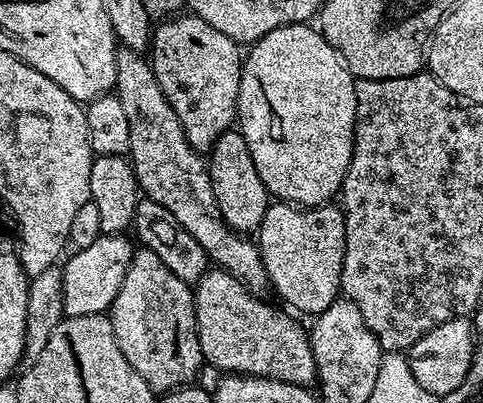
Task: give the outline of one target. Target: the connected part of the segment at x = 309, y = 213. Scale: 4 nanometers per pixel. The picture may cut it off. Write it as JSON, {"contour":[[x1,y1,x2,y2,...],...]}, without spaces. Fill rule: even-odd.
{"contour":[[285,201,271,202,264,213,264,221,260,221,258,226,256,242,269,286,272,291,274,287,275,293,287,303,287,308,295,307,290,309,316,317,324,313,324,309,328,309,334,299,339,298,346,244,346,218,341,206,333,202,323,203,320,207,300,207]]}

